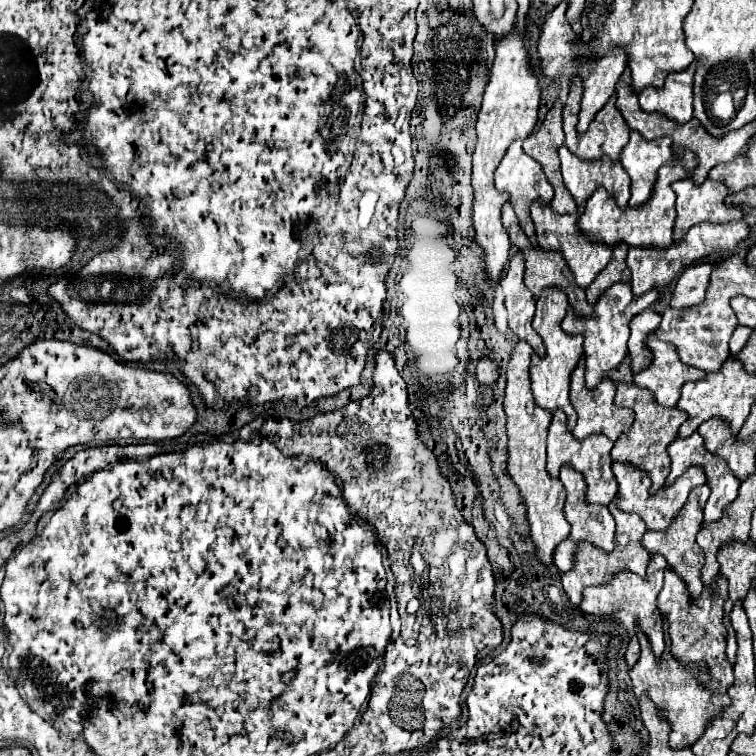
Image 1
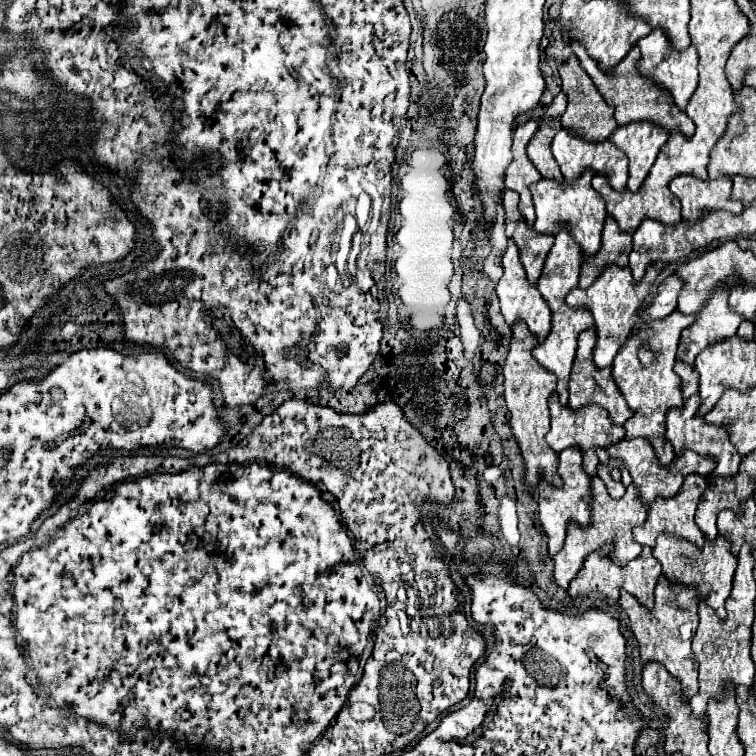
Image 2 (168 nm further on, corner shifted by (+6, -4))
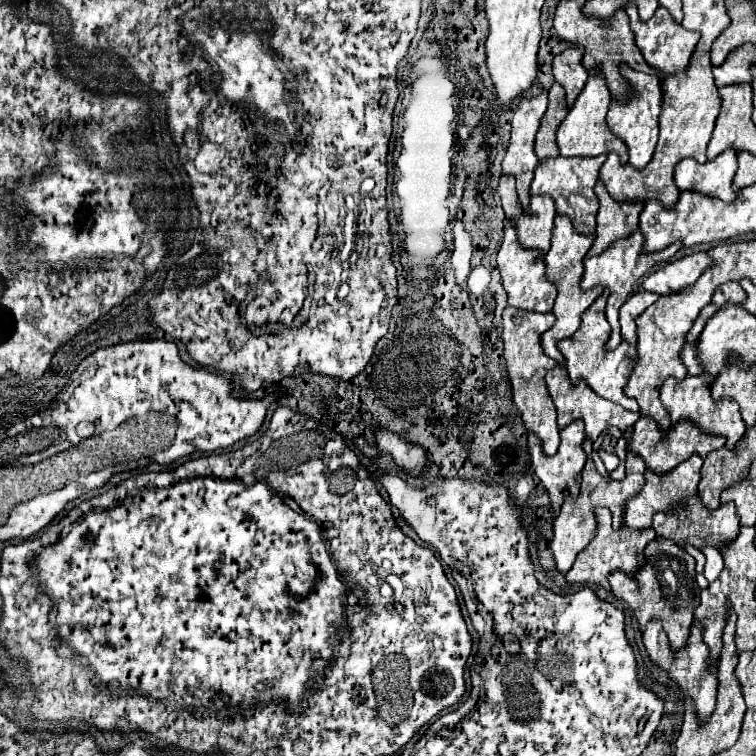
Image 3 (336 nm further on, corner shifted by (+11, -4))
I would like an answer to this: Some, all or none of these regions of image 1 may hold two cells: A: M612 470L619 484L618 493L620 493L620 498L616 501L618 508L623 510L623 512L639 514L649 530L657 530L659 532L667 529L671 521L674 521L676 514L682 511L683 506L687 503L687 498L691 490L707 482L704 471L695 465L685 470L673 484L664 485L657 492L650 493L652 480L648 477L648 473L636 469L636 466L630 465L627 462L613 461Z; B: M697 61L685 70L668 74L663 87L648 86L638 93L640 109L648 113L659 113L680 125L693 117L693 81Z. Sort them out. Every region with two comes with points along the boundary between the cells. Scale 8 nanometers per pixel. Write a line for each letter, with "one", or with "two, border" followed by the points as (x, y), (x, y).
A: one
B: one

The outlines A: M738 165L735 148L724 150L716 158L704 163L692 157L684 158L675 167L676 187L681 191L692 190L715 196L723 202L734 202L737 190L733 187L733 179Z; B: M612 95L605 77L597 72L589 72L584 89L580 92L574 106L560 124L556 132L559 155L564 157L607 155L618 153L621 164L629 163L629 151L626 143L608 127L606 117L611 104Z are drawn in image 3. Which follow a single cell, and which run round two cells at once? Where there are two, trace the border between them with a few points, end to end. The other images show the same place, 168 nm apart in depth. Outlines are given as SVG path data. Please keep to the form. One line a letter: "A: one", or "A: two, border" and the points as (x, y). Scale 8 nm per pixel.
A: one
B: one

